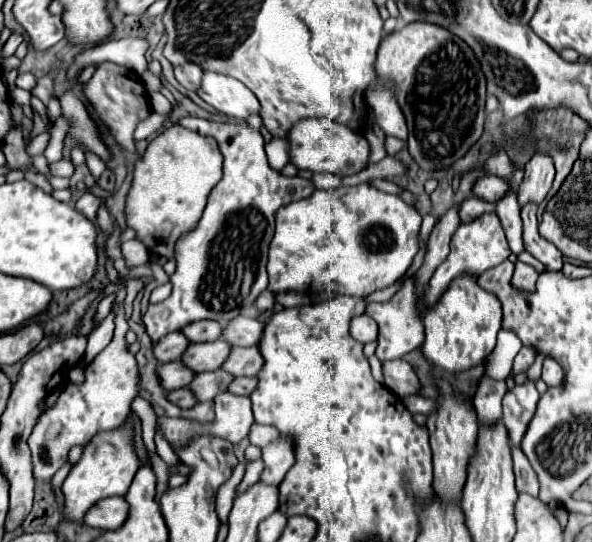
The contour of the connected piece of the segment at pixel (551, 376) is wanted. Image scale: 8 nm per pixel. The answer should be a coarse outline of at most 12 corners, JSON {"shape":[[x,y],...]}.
{"shape":[[544,359],[542,381],[560,385],[564,379],[562,367],[554,359]]}

